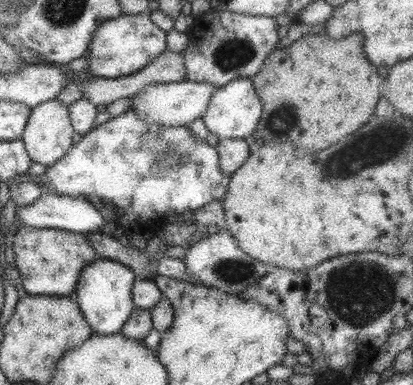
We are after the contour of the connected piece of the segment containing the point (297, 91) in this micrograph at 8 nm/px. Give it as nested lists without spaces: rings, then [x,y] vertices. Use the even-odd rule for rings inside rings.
[[[315,32],[300,38],[288,48],[276,48],[268,55],[262,69],[251,78],[263,106],[256,134],[262,138],[264,144],[280,144],[280,140],[294,142],[296,148],[306,148],[308,154],[312,154],[336,144],[370,120],[382,96],[383,88],[380,90],[380,84],[385,80],[385,76],[378,74],[380,67],[372,66],[372,63],[368,62],[363,42],[363,34],[354,33],[333,39],[328,38],[324,32]]]

